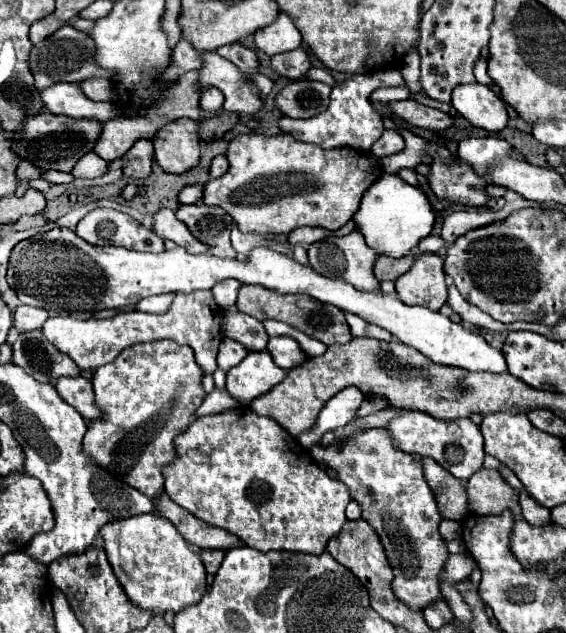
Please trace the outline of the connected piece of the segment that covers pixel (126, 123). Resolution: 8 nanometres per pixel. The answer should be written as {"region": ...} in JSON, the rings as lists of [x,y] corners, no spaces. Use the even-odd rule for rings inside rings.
{"region":[[[192,70],[192,72],[186,72],[184,76],[180,76],[180,80],[164,94],[164,102],[158,102],[154,104],[146,114],[138,116],[138,118],[124,118],[124,116],[118,116],[114,120],[108,120],[104,122],[104,130],[100,134],[100,140],[96,142],[94,146],[94,152],[100,154],[100,158],[104,158],[106,162],[112,162],[116,158],[122,158],[136,140],[140,138],[154,138],[154,134],[168,122],[174,122],[178,118],[192,118],[192,120],[198,120],[200,118],[200,90],[196,86],[196,80],[198,80],[198,70]]]}

